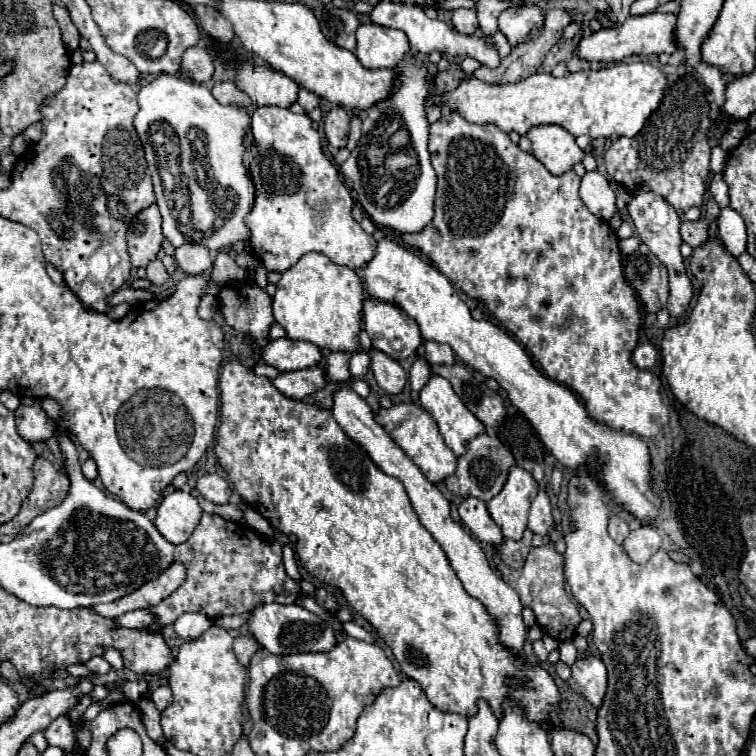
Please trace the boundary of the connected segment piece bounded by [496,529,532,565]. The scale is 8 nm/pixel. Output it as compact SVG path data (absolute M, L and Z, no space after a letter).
M526 529L520 541L506 539L504 545L496 545L496 551L500 553L500 557L504 557L504 561L508 561L508 565L520 565L520 561L524 561L524 557L532 549L530 541L532 541L532 531Z

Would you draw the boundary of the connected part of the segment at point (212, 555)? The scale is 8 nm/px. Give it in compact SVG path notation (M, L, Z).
M208 513L202 515L202 519L200 519L198 527L194 529L194 533L190 535L190 539L176 545L174 561L178 561L186 567L186 573L188 573L186 581L172 595L168 595L160 605L150 607L150 611L154 611L158 615L158 623L150 625L150 629L162 629L168 623L174 623L178 615L188 613L188 611L202 611L206 617L216 619L222 615L240 615L244 611L258 607L260 603L296 603L298 593L302 593L300 585L286 575L278 541L268 543L266 539L258 537L258 533L254 529L250 529L246 523L238 525L234 521L226 521L218 515L208 515Z

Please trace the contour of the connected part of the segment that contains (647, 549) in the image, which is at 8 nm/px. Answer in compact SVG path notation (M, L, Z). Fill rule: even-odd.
M642 525L640 529L630 531L630 535L622 543L624 551L634 563L648 563L648 559L660 549L660 545L662 545L662 537L650 525Z

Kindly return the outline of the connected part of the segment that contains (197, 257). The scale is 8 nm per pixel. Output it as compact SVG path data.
M186 243L176 249L174 255L180 269L188 275L202 275L212 269L212 255L204 245L198 243Z

